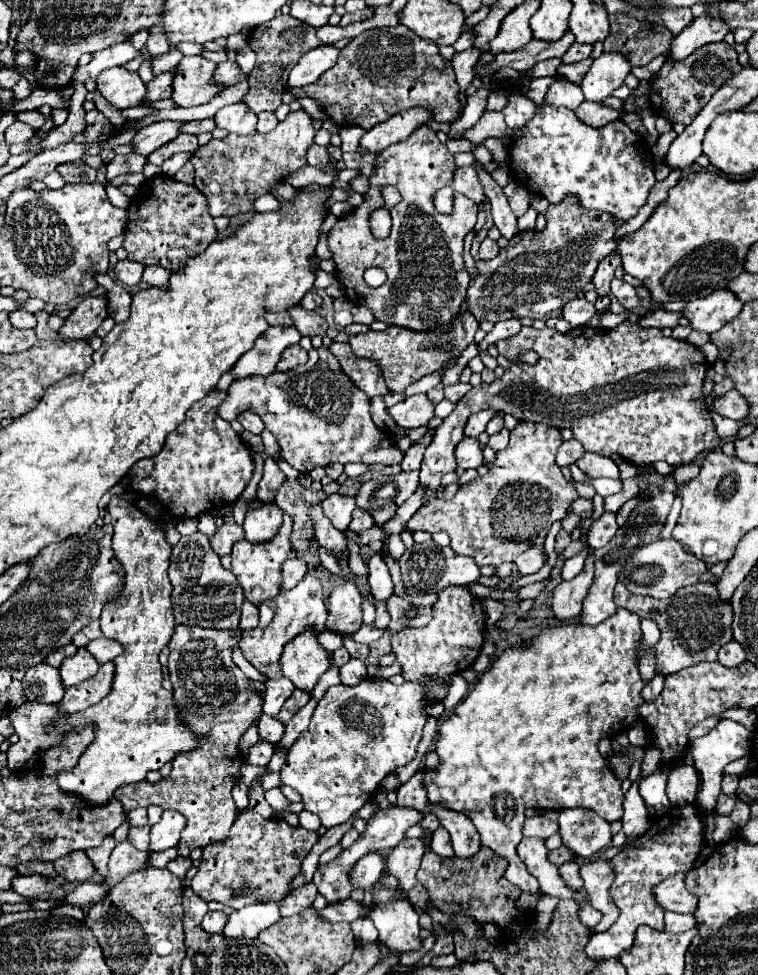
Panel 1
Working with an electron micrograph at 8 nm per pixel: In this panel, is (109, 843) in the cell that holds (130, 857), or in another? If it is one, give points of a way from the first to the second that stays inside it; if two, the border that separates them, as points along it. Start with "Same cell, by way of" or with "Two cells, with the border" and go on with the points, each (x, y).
Two cells, with the border (104, 879), (106, 878), (106, 874), (108, 872), (108, 862), (111, 853), (113, 852), (113, 849), (116, 847), (116, 842)

